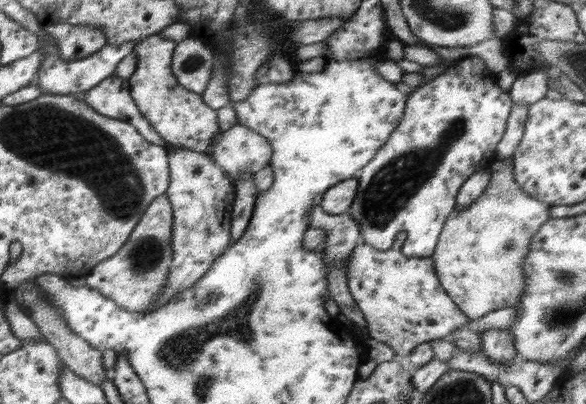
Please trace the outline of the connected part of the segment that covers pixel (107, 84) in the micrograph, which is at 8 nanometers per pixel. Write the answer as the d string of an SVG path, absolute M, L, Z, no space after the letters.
M117 75L103 80L101 84L86 91L84 102L99 114L129 122L147 141L164 147L168 145L135 107L127 80L120 79Z

